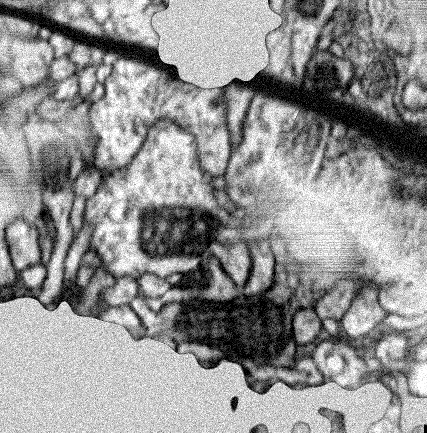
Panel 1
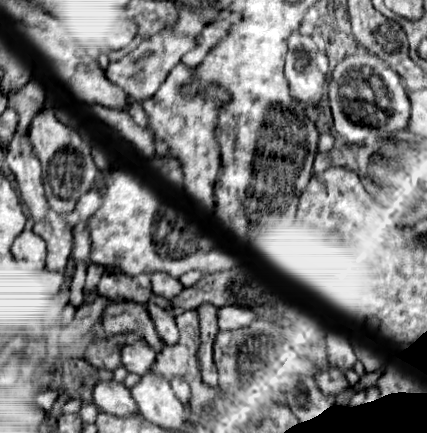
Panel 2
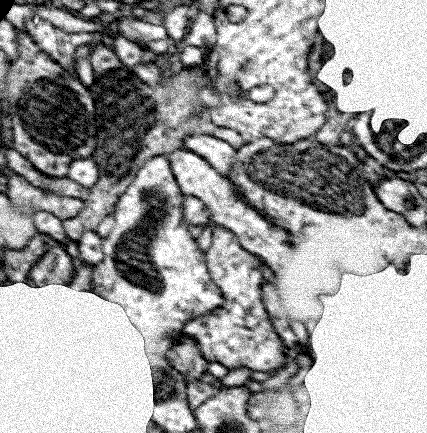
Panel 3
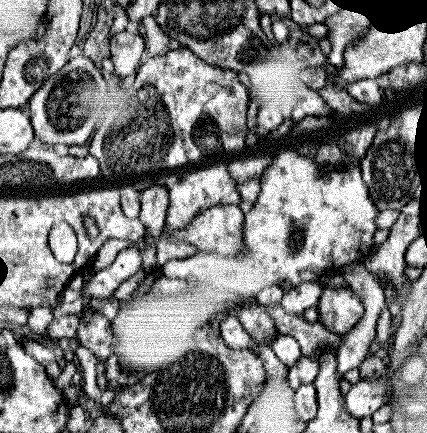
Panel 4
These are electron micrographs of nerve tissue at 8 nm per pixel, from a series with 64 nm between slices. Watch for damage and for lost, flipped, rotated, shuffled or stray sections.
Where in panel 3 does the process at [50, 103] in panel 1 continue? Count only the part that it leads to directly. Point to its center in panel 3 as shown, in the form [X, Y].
[198, 392]

